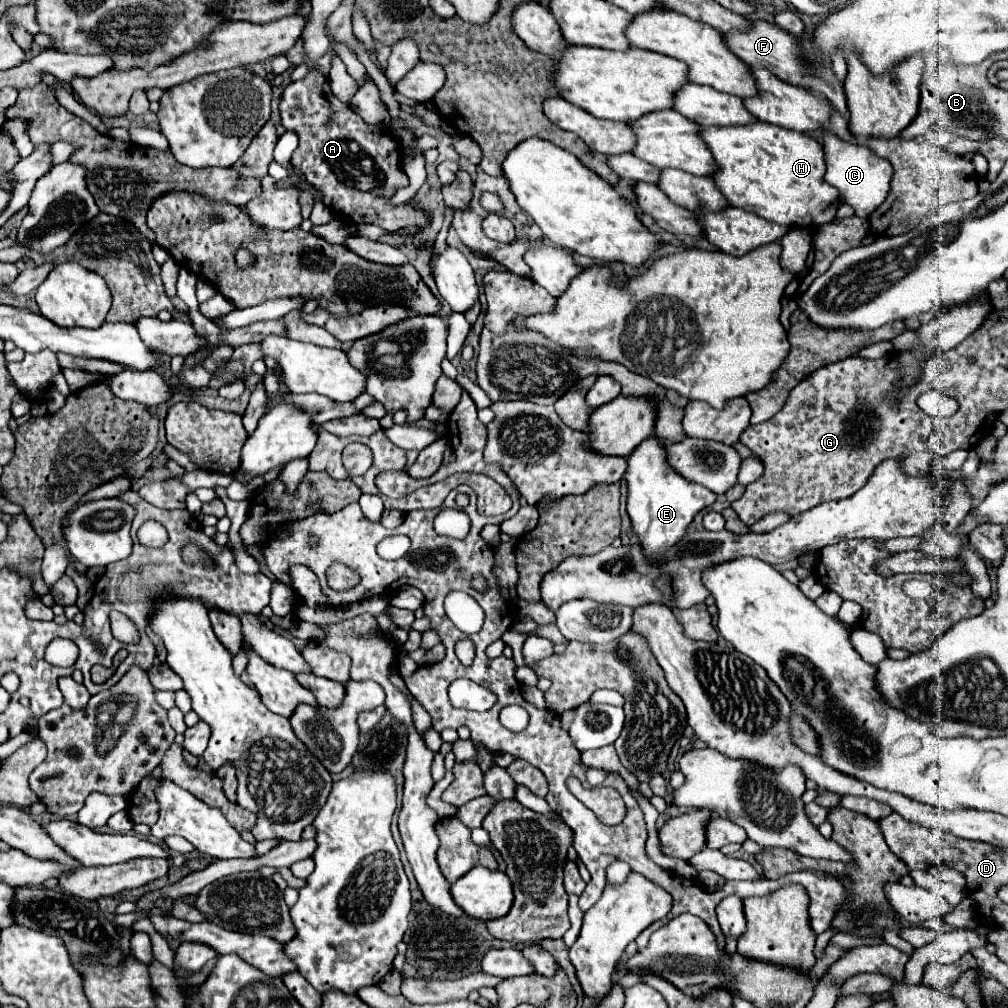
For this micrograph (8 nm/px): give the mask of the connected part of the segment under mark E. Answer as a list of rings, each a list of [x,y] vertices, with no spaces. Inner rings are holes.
[[[653,437],[645,439],[627,459],[627,485],[629,485],[629,497],[627,497],[627,513],[631,517],[633,531],[639,537],[643,555],[651,559],[653,563],[659,563],[665,559],[667,551],[673,549],[681,537],[685,537],[689,523],[693,517],[709,507],[709,503],[715,501],[715,493],[683,479],[679,473],[675,473],[667,459],[665,449],[659,445]]]

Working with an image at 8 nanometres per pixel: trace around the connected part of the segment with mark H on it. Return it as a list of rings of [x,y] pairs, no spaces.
[[[753,121],[749,125],[729,125],[729,127],[699,127],[699,137],[713,153],[713,161],[717,165],[711,179],[721,187],[729,205],[755,213],[763,219],[785,227],[817,227],[835,219],[837,207],[843,203],[837,189],[827,185],[825,175],[825,161],[823,161],[823,145],[813,137],[797,131],[789,131],[765,121]]]

